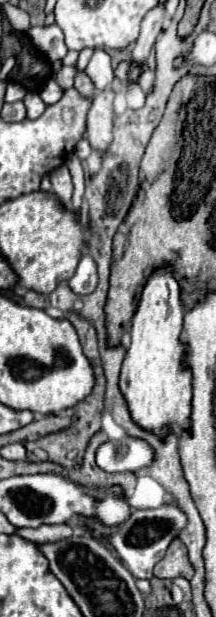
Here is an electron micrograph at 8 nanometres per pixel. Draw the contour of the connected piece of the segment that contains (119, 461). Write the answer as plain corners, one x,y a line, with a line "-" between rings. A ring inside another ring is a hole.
125,435
119,441
105,441
99,445
95,461
103,471
109,473
139,471
155,461
155,451
145,439

